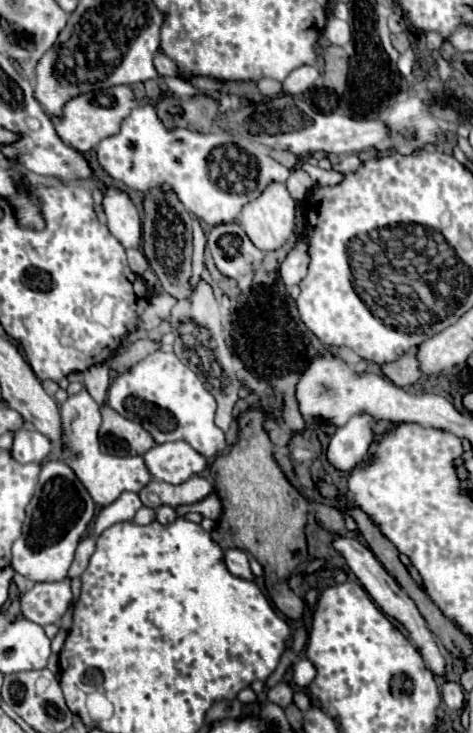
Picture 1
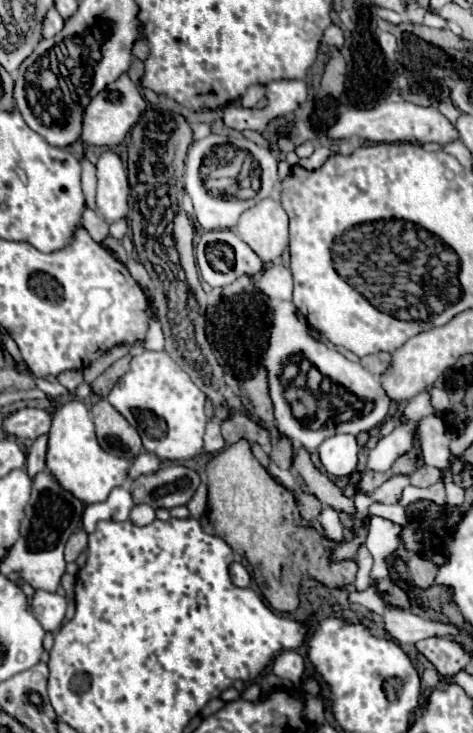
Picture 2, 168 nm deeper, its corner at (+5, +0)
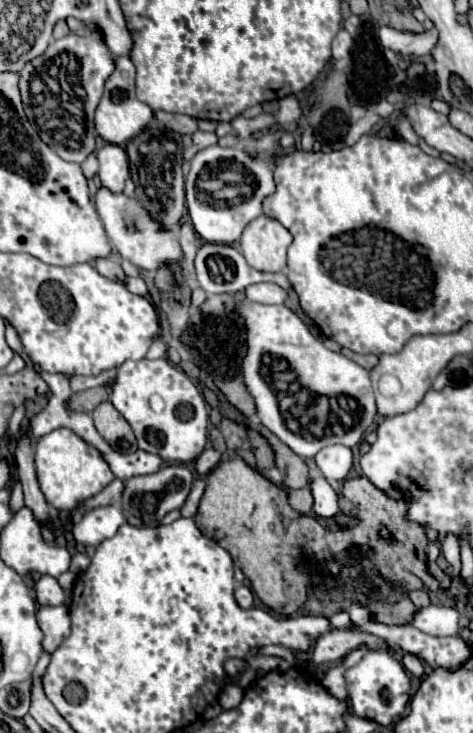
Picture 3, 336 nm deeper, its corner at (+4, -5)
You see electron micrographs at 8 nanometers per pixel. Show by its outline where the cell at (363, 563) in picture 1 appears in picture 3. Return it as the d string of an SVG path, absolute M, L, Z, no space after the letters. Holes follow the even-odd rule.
M311 478L311 494L315 498L313 510L319 518L333 518L339 512L339 502L335 490L329 486L325 478Z

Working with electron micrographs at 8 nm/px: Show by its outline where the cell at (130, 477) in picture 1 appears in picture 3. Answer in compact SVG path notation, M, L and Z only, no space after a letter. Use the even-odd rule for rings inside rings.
M57 428L37 442L35 468L45 500L63 512L79 508L85 500L97 496L109 482L115 480L115 474L113 470L109 470L105 456L97 448L91 448L69 428Z

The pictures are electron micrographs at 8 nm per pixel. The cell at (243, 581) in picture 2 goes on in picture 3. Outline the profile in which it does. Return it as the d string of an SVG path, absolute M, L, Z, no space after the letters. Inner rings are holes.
M241 584L235 588L235 600L241 608L251 608L253 606L253 592L245 584Z

